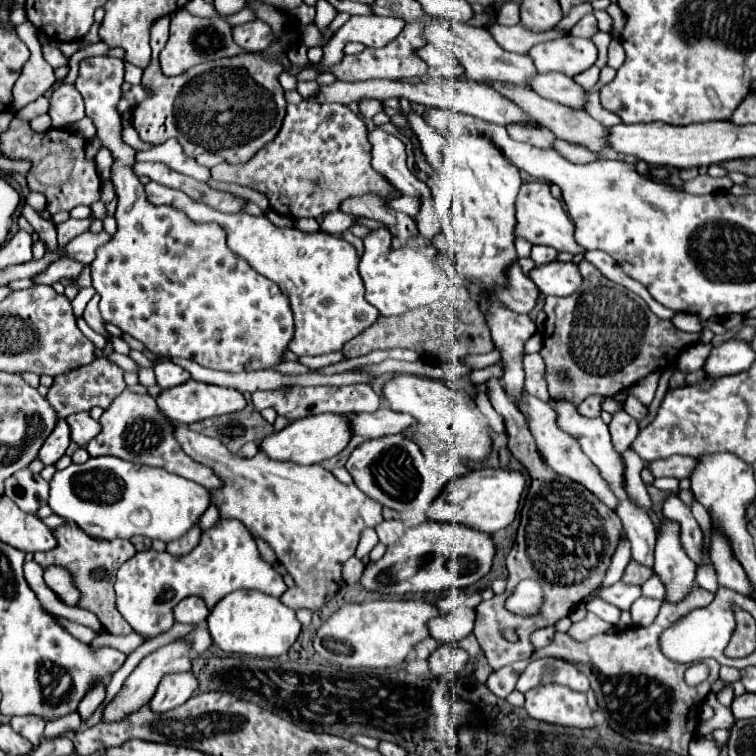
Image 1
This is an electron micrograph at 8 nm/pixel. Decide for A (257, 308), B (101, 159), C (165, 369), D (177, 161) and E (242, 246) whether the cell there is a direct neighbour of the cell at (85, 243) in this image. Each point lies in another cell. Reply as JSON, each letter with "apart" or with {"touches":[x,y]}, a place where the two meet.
{"A":{"touches":[99,247]},"B":"apart","C":"apart","D":"apart","E":"apart"}

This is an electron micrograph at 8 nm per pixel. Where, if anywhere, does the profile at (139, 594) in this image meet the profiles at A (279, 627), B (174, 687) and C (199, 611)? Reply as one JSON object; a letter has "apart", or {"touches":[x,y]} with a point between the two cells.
{"A":{"touches":[245,588]},"B":"apart","C":{"touches":[185,598]}}

